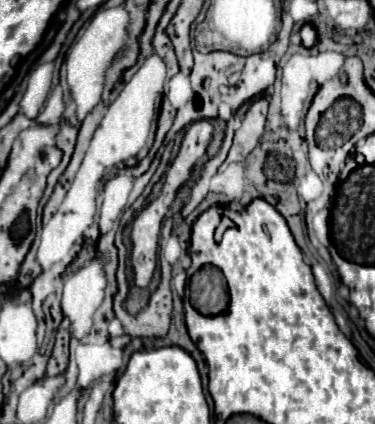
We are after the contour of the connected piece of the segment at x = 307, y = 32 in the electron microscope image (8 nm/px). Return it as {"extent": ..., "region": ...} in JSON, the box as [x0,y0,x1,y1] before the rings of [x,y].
{"extent":[300,24,318,48],"region":[[[304,24],[300,28],[300,38],[302,38],[302,46],[304,48],[312,48],[318,44],[318,34],[316,34],[316,26],[314,24]]]}

